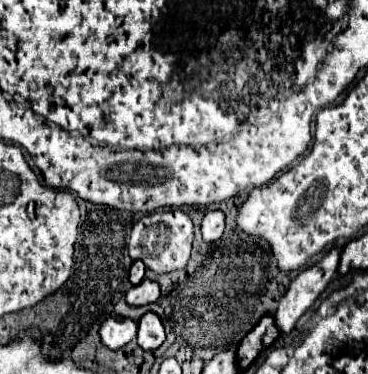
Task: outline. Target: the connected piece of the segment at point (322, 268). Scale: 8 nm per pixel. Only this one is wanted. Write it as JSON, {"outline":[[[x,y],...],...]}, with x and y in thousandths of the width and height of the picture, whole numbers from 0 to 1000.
{"outline":[[[905,666],[861,709],[818,725],[796,746],[796,757],[785,762],[785,778],[764,799],[747,837],[747,874],[758,880],[758,896],[780,896],[802,874],[813,848],[889,773],[894,751],[916,730],[916,709],[921,709],[921,671]]]}

